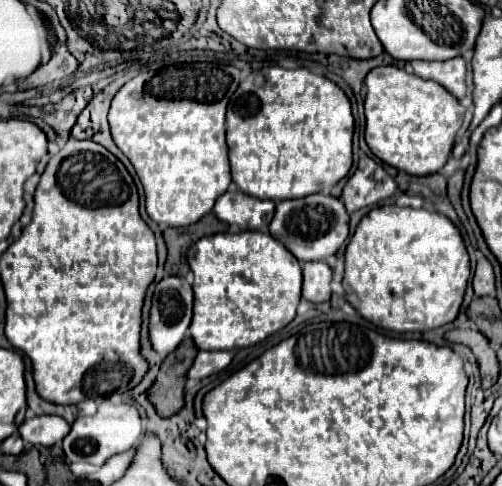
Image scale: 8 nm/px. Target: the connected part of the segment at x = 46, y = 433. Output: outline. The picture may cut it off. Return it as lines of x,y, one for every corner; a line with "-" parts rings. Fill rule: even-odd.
39,415
39,417
27,419
19,427
19,433
21,433
23,441
27,441
31,445
51,447
51,445
63,441
67,437
69,429
71,427
69,427
69,423
63,417
57,417
57,415

